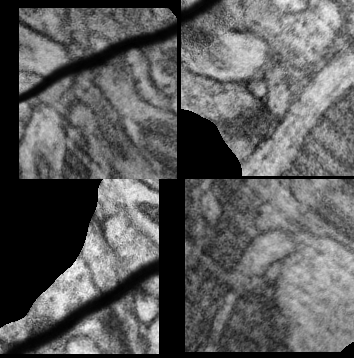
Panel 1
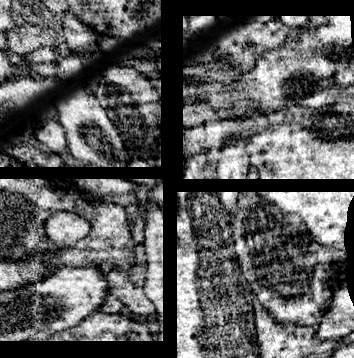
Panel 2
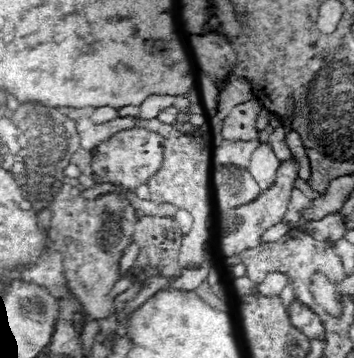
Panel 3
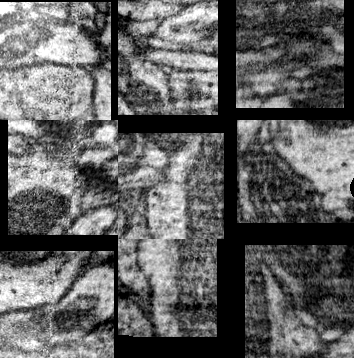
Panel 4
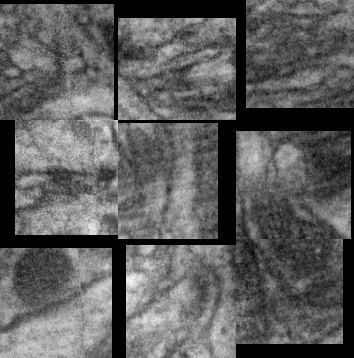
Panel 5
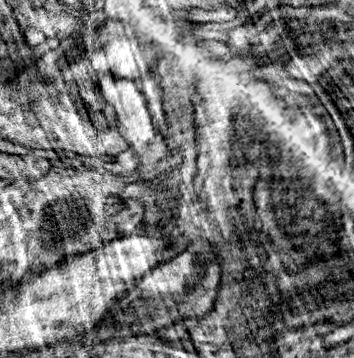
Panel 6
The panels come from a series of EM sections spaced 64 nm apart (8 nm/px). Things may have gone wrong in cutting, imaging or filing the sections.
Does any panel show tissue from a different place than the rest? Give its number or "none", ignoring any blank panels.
3

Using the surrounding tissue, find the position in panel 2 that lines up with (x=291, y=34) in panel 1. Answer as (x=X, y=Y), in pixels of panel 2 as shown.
(x=96, y=252)

